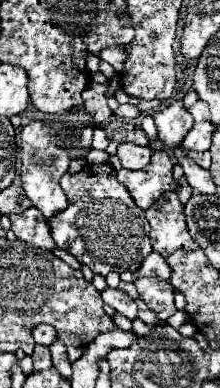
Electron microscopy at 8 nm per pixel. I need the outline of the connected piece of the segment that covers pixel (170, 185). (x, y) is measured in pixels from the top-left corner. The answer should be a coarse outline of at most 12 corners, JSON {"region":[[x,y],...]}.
{"region":[[154,151],[148,167],[120,169],[116,179],[140,209],[176,189],[174,161]]}

